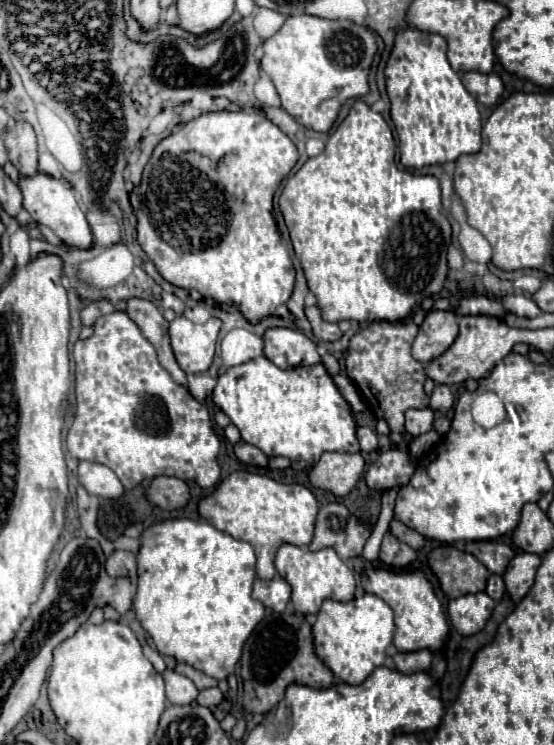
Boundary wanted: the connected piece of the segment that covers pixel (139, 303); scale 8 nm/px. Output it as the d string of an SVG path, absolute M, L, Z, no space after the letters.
M128 299L126 303L128 303L128 309L126 309L128 317L140 327L142 335L154 345L160 365L172 375L172 379L178 385L186 387L188 379L174 359L170 339L168 339L168 321L162 317L160 309L146 299Z

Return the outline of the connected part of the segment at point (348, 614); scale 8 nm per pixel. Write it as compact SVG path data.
M370 593L348 603L326 599L312 625L312 633L316 655L334 673L336 681L360 685L376 667L384 665L386 647L392 643L394 635L394 617L392 609L380 597Z

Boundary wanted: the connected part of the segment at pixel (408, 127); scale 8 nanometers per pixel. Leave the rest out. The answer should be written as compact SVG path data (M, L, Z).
M408 27L396 35L394 49L384 69L386 75L386 91L390 97L390 115L398 133L398 151L400 164L406 169L422 169L426 165L444 165L448 161L456 161L460 155L478 153L480 151L480 111L476 99L464 89L458 73L450 67L446 59L446 39L434 33L418 31L416 27Z

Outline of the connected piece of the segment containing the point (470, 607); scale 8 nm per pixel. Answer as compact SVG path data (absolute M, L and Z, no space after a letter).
M480 591L452 599L448 603L448 617L460 635L474 635L486 625L492 609L494 601Z

